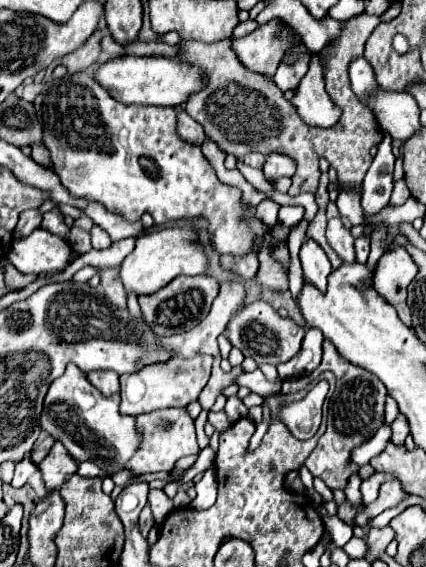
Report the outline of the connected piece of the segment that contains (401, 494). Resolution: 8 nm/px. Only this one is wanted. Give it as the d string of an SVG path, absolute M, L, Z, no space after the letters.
M396 478L386 481L379 489L377 500L366 505L362 513L357 513L354 519L355 525L361 527L368 525L372 518L388 508L395 507L408 496L409 494L402 489L400 482Z

